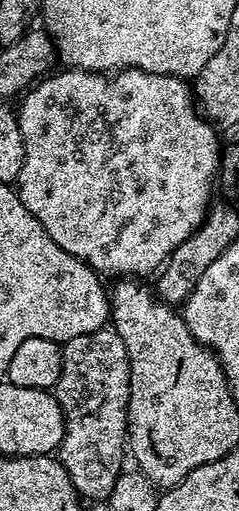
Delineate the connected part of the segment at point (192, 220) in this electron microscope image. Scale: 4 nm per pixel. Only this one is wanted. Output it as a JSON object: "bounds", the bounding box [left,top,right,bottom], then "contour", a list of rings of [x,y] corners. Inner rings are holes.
{"bounds":[16,69,222,277],"contour":[[[62,69],[59,75],[47,74],[38,80],[21,96],[22,104],[16,107],[20,133],[24,137],[24,169],[20,169],[20,177],[16,190],[20,201],[24,201],[24,209],[44,225],[48,237],[60,245],[72,257],[106,275],[114,277],[143,277],[151,271],[157,272],[170,258],[170,254],[197,231],[205,222],[211,210],[210,194],[214,191],[214,178],[218,175],[218,166],[222,163],[222,147],[218,144],[215,124],[200,114],[195,92],[185,79],[177,79],[174,75],[161,75],[127,69],[117,73],[106,74],[100,71],[79,71]]]}

